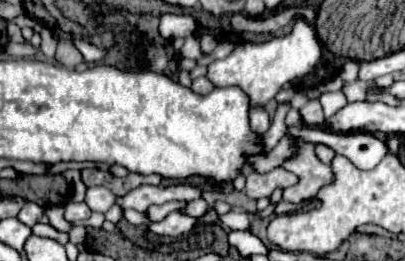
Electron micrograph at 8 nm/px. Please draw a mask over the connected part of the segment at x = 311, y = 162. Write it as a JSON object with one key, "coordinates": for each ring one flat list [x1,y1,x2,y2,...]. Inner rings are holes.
{"coordinates":[[292,137,292,147,296,151,284,161,282,167,296,173,300,177,300,183,284,189,284,201,300,203,306,197,314,197,322,185,330,183,330,167,316,157,314,143]]}

